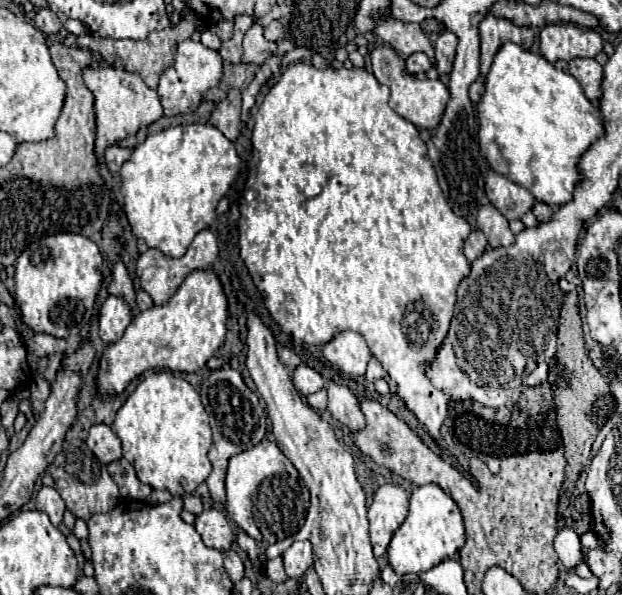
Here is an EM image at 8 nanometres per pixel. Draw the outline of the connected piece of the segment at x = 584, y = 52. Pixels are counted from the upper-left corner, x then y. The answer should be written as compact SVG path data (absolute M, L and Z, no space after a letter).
M547 24L539 34L541 54L549 62L595 58L603 50L603 38L597 30L575 24Z

